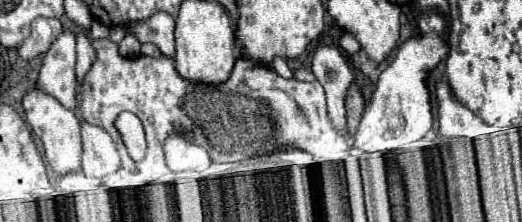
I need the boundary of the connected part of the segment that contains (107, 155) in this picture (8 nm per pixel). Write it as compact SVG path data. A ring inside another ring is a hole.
M81 124L83 136L83 174L103 178L119 170L119 154L111 136L93 124Z

